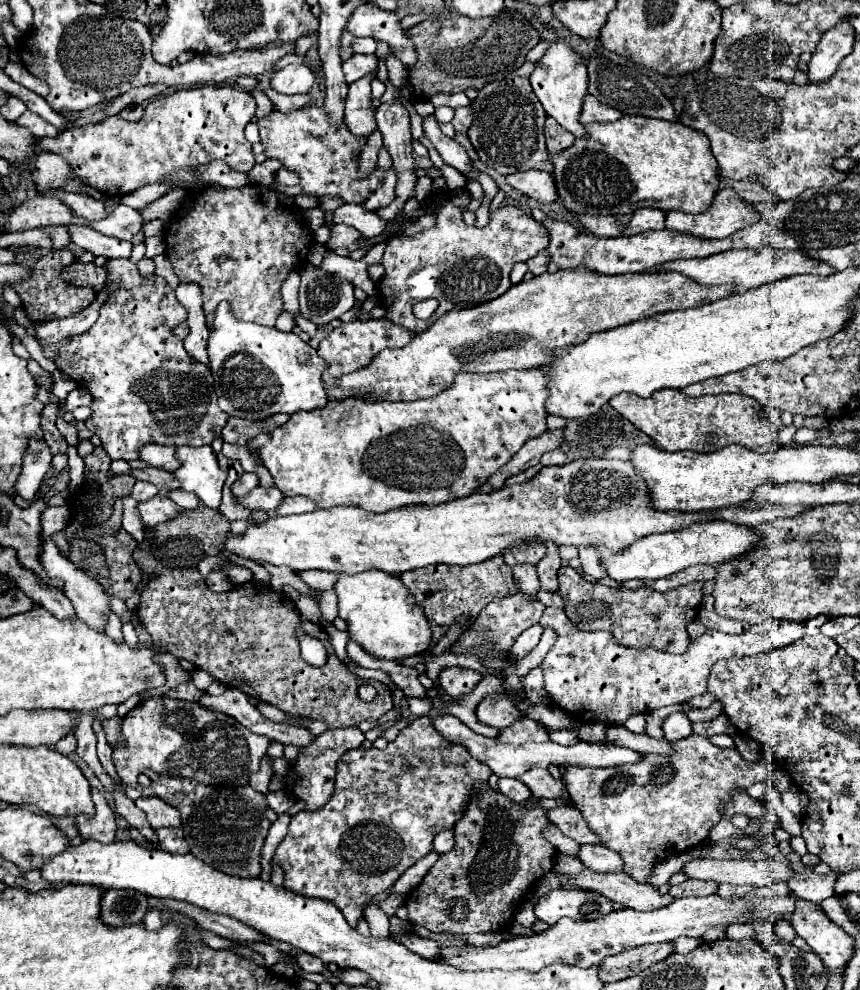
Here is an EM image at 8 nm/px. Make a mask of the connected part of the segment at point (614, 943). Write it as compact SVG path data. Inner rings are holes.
M718 894L706 896L706 898L678 898L672 904L658 908L658 910L644 910L636 912L630 908L612 912L608 916L602 916L598 920L572 920L562 918L558 924L550 926L548 930L532 936L516 936L500 942L498 946L486 946L476 948L472 944L458 944L458 946L444 946L440 948L440 960L462 968L462 970L526 970L526 972L540 972L542 968L562 962L570 966L590 968L598 966L600 960L606 956L620 954L624 950L644 946L644 944L658 944L658 942L674 942L678 936L686 938L702 938L704 932L712 926L724 926L730 924L752 924L754 920L766 920L766 922L790 922L790 916L794 914L794 900L790 896L772 896L772 898L732 898L724 900ZM666 912L666 916L662 914Z

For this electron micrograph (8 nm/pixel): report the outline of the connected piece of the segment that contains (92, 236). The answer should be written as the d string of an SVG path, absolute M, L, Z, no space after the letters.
M68 226L72 232L72 242L96 256L104 258L130 258L132 244L116 238L108 238L88 226Z

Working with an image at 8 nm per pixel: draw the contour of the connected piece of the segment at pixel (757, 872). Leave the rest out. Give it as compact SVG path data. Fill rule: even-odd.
M694 858L684 864L682 872L688 878L726 882L726 884L748 884L748 886L770 886L774 880L788 880L794 876L788 864L780 860L712 860L712 858Z

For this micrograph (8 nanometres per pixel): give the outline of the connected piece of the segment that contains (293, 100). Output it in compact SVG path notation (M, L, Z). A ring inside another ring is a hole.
M266 90L266 96L272 100L272 104L280 110L280 112L294 112L298 108L304 108L312 102L310 94L298 94L298 96L284 96L284 94L276 94L274 90Z

